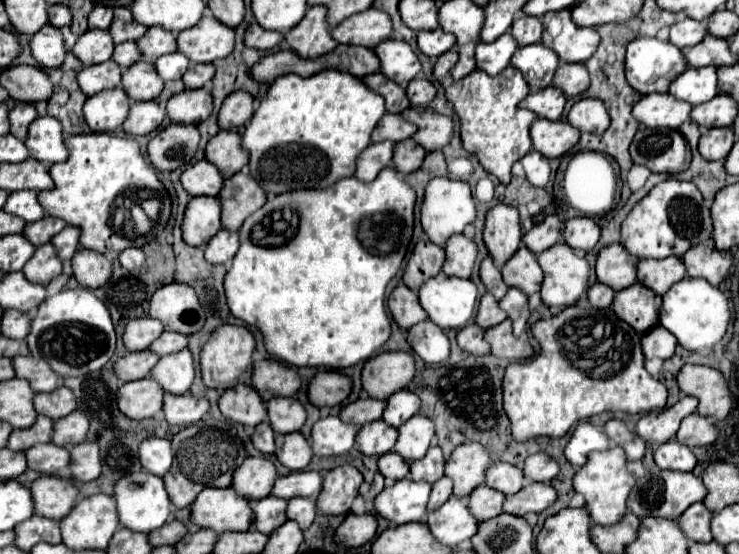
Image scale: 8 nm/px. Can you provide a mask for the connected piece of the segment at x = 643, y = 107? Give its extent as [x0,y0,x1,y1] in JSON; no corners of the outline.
[633,93,693,129]

